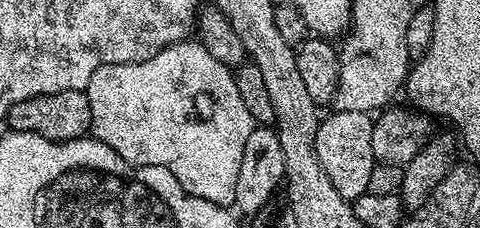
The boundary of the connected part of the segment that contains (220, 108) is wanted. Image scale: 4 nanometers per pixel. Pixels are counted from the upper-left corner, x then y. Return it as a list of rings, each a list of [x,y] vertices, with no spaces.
[[[187,38],[180,44],[168,46],[164,50],[160,50],[160,54],[156,54],[144,62],[136,62],[135,64],[105,64],[100,66],[92,74],[92,78],[84,91],[88,98],[88,106],[92,106],[90,132],[94,139],[112,146],[112,150],[116,150],[116,154],[120,154],[120,158],[124,158],[124,162],[134,165],[135,168],[140,166],[164,166],[166,173],[175,176],[176,182],[180,186],[186,187],[188,194],[192,194],[196,198],[204,198],[213,204],[225,205],[232,200],[233,191],[236,190],[237,174],[240,173],[240,162],[244,153],[244,144],[256,125],[252,114],[248,114],[248,106],[244,106],[244,98],[240,98],[238,81],[231,65],[221,64],[218,61],[218,57],[210,53],[197,39]]]

